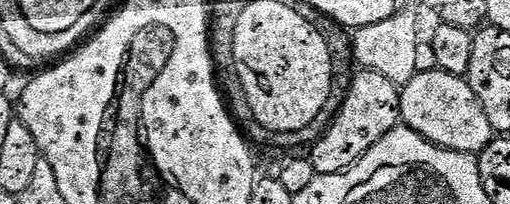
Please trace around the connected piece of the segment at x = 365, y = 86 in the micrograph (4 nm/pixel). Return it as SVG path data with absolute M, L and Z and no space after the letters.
M359 69L357 73L349 79L351 82L346 90L346 99L343 100L334 123L315 144L314 151L309 151L308 157L314 165L315 175L341 174L349 166L355 166L380 139L388 136L388 132L399 129L402 117L400 88L388 80L388 76L380 76L380 72Z

